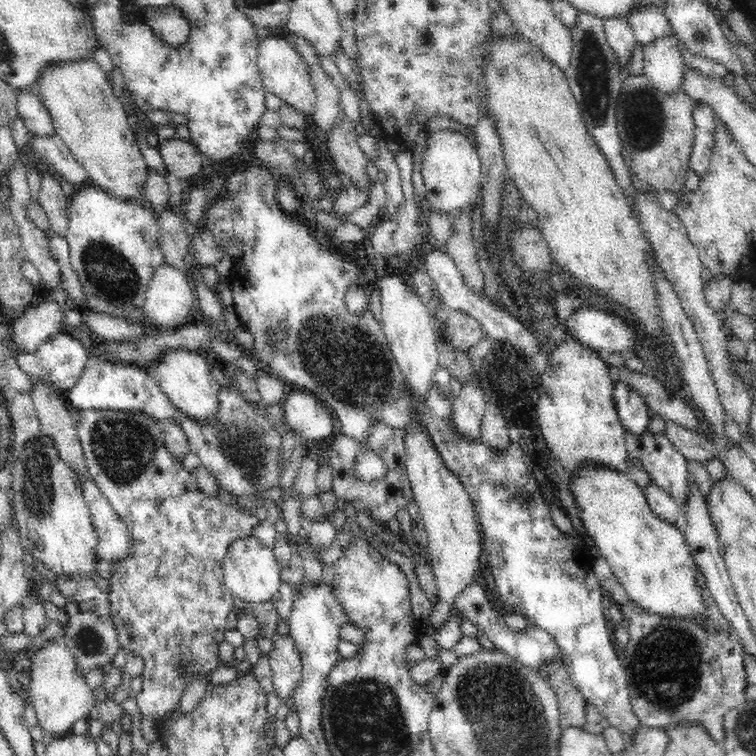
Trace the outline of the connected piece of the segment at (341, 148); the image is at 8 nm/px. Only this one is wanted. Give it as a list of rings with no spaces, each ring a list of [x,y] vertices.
[[[351,121],[338,127],[332,134],[327,134],[327,146],[338,172],[348,175],[353,185],[367,196],[368,201],[372,184],[367,172],[366,159],[354,140],[353,126],[354,123]]]

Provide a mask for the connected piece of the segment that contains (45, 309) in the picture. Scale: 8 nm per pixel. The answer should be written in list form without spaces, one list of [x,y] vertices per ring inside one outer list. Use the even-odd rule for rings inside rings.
[[[48,298],[38,306],[24,311],[24,316],[19,317],[13,326],[9,326],[12,334],[8,339],[8,347],[11,350],[19,349],[24,353],[34,354],[43,342],[48,342],[66,328],[66,311],[54,300]]]

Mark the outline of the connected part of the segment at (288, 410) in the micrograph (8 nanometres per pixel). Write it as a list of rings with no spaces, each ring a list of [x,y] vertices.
[[[290,392],[281,400],[284,410],[282,429],[287,429],[304,443],[325,442],[333,435],[332,417],[316,397],[304,392]]]

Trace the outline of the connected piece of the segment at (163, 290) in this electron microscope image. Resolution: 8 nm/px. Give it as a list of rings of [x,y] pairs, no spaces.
[[[164,263],[156,270],[143,304],[150,326],[158,329],[175,329],[191,320],[190,308],[194,304],[196,289],[182,271]]]

